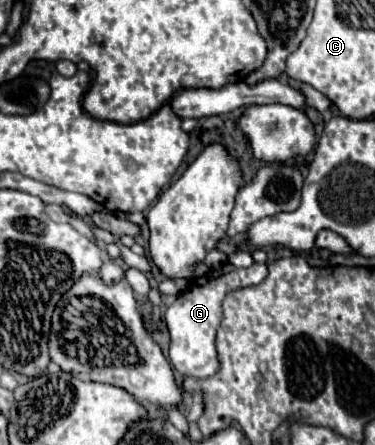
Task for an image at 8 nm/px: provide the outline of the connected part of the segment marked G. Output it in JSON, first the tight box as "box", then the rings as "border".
{"box":[165,263,267,379],"border":[[[253,263],[247,269],[225,267],[225,271],[215,271],[193,279],[177,297],[177,301],[165,311],[165,323],[171,335],[169,361],[181,377],[207,379],[219,371],[219,357],[215,347],[215,335],[223,321],[223,299],[227,293],[259,285],[267,277],[267,265]]]}

